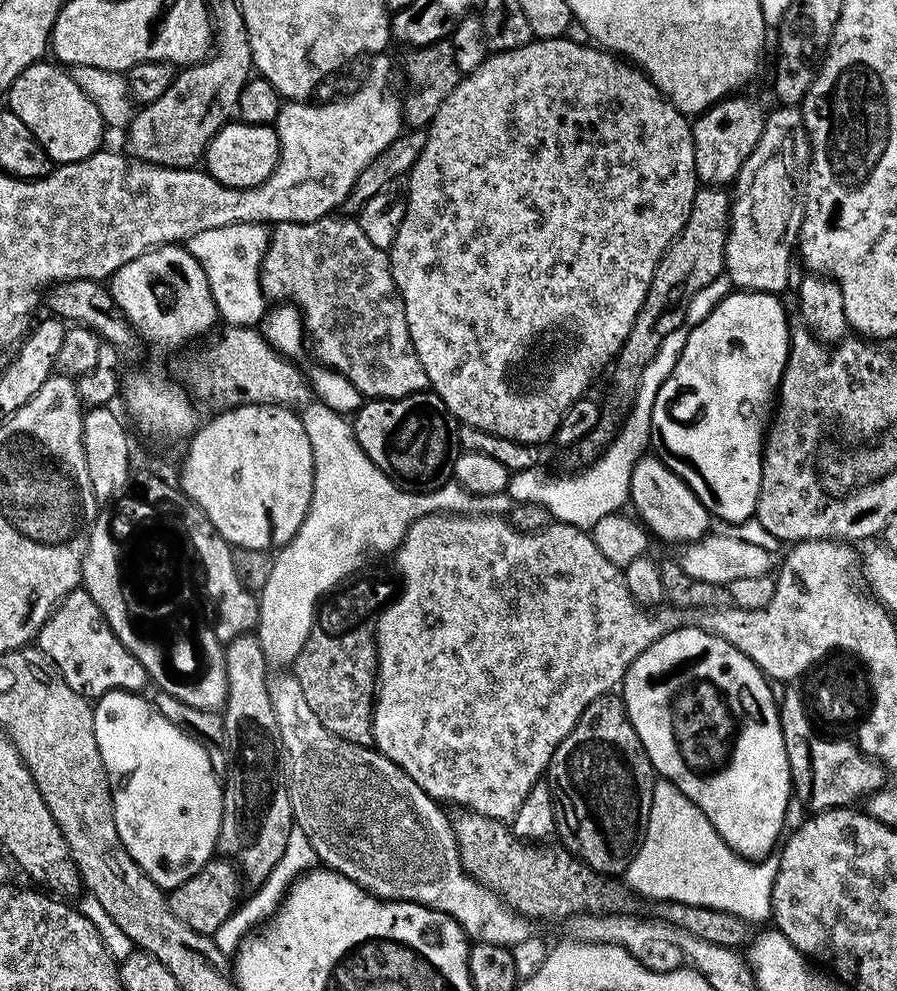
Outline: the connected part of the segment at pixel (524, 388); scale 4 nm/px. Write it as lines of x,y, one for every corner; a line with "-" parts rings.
567,35
555,36
549,40
533,39
526,46
518,46
518,50
506,50
489,55
487,60
478,66
478,70
461,75
459,82
450,90
446,102
438,106
438,114
434,114
432,123
428,125
425,146
418,154
417,161
406,176
406,199
404,202
404,217
398,226
398,234
390,249
392,261
392,277
406,310
406,322
410,330
410,342
418,354
418,362
422,362
422,370
426,370
428,388
436,393
446,406
446,410
460,424
468,424
471,428
486,430
490,434
498,434
502,438
510,438
523,444
543,445
543,440
551,441
556,434
556,428
562,421
562,416
574,401
583,397
589,390
588,383
607,369
613,363
614,357
620,352
620,347
630,334
630,326
634,326
634,318
638,318
638,310
642,310
642,302
646,298
646,290
650,290
650,282
654,278
654,270
662,258
662,254
670,247
674,237
682,230
686,218
690,214
690,206
694,202
694,194
698,187
696,167
694,166
694,144
692,142
692,125
689,117
679,112
654,86
649,76
645,76
639,68
613,53
591,43
579,44
576,40
568,40

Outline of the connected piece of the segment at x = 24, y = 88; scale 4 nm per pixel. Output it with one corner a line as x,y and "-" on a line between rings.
56,62
46,63
34,63
15,78
6,90
7,111
18,114
18,118
26,122
30,134
38,138
53,165
82,162
82,158
90,158
95,152
101,151
103,144
100,143
106,133
104,119
102,114
98,114
98,106
94,106
94,102
82,94
82,86
74,82
71,71

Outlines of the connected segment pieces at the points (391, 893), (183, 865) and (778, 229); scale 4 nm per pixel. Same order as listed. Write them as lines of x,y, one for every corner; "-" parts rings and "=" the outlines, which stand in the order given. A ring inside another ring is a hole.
295,674
273,675
268,689
270,690
270,706
274,706
274,718
278,722
278,730
280,731
280,751
284,758
284,767
288,778
288,797
290,798
292,818
295,827
300,828
302,834
306,834
306,838
310,838
310,846
314,846
317,861
323,867
350,878
358,886
371,892
373,896
379,896
381,900
405,900
444,912
450,918
454,918
454,922
458,922
460,929
472,942
496,943
498,946
511,949
512,945
523,942
526,938
534,935
533,921
529,920
527,916
520,916
514,909
507,907
496,893
491,892
486,885
479,884
462,866
460,847
456,844
456,835
452,833
450,816
443,812
445,809
437,801
426,794
426,790
422,790
422,786
418,786
418,782
414,782
414,778
410,778
410,774
406,774
398,765
390,762
390,758
386,758
381,752
376,751
375,747
351,744
330,734
330,730
326,730
326,726
322,726
322,722
318,722
318,718
314,718
314,710
310,710
306,698
302,695
302,686
298,686
298,678
=
107,692
105,696
99,697
92,709
94,738
98,738
98,754
102,754
102,762
108,775
108,784
112,788
114,826
118,826
118,838
122,838
122,846
126,846
130,858
134,858
134,862
138,862
140,869
156,885
162,889
171,890
177,888
182,882
186,882
186,878
198,874
198,870
202,870
202,866
206,866
206,862
213,859
214,853
217,851
216,843
222,822
224,789
218,779
218,773
210,766
210,758
206,758
206,750
202,750
202,746
198,746
198,742
194,742
194,738
182,734
182,730
178,730
178,726
166,722
166,718
162,718
162,714
156,709
155,703
151,699
143,700
144,698
143,695
134,692
=
776,106
765,115
762,138
742,162
730,192
728,237
724,246
724,271
737,289
783,293
788,284
788,263
794,260
794,237
798,232
798,180
796,184
796,139
801,139
804,114
796,106

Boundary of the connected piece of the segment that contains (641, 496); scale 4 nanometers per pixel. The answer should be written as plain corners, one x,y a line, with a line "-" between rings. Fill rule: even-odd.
645,454
636,461
628,494
631,507
636,507
635,515
655,539
657,536
660,540
669,540
675,546
683,546
691,544
693,540
701,540
709,531
708,509
688,489
686,482
682,482
682,478
670,471
655,454

